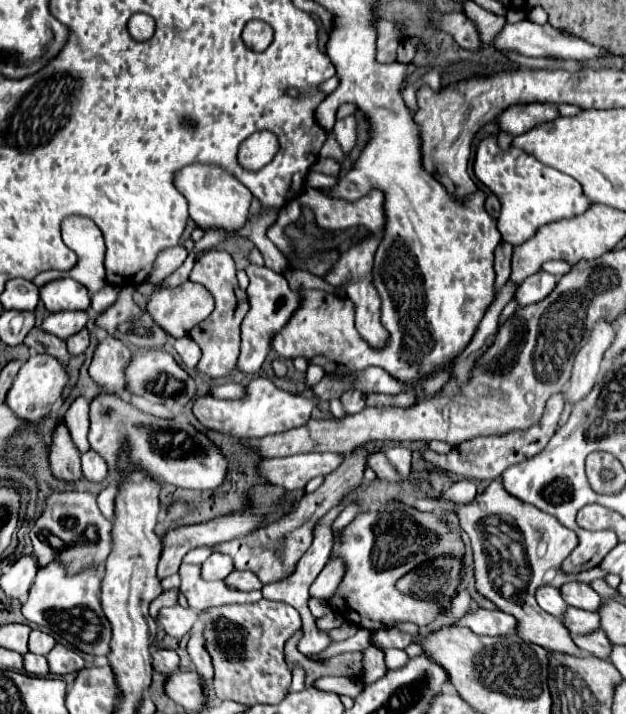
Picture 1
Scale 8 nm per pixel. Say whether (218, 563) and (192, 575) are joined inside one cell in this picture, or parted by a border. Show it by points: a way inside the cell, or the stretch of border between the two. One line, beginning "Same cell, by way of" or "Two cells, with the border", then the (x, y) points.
Two cells, with the border (202, 566), (202, 576), (206, 580), (214, 581), (220, 579), (225, 581)

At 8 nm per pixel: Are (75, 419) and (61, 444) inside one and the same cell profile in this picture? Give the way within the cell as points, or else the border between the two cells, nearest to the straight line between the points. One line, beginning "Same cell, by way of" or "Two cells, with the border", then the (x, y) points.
Two cells, with the border (63, 420), (65, 427), (68, 429), (69, 435), (71, 436), (72, 442), (74, 443), (74, 446), (76, 446), (77, 451), (81, 455)

